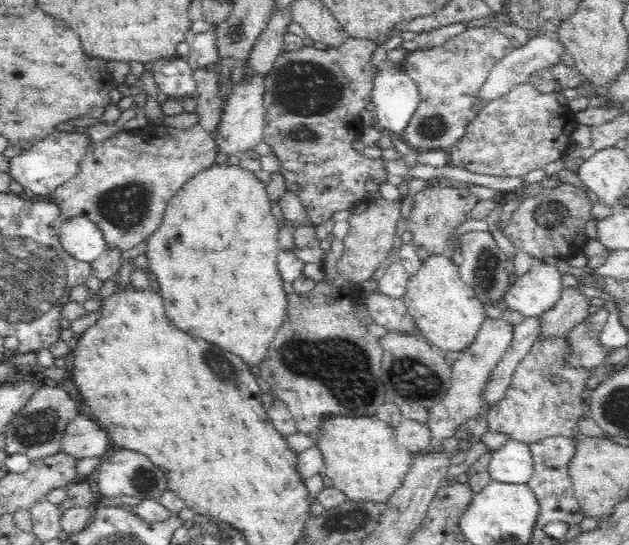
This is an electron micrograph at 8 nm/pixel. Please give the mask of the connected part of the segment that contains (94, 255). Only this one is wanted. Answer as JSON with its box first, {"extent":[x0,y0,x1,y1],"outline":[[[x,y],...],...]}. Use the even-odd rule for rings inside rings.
{"extent":[59,218,106,262],"outline":[[[70,218],[61,224],[59,239],[64,250],[82,262],[94,262],[106,248],[104,235],[88,218]]]}

